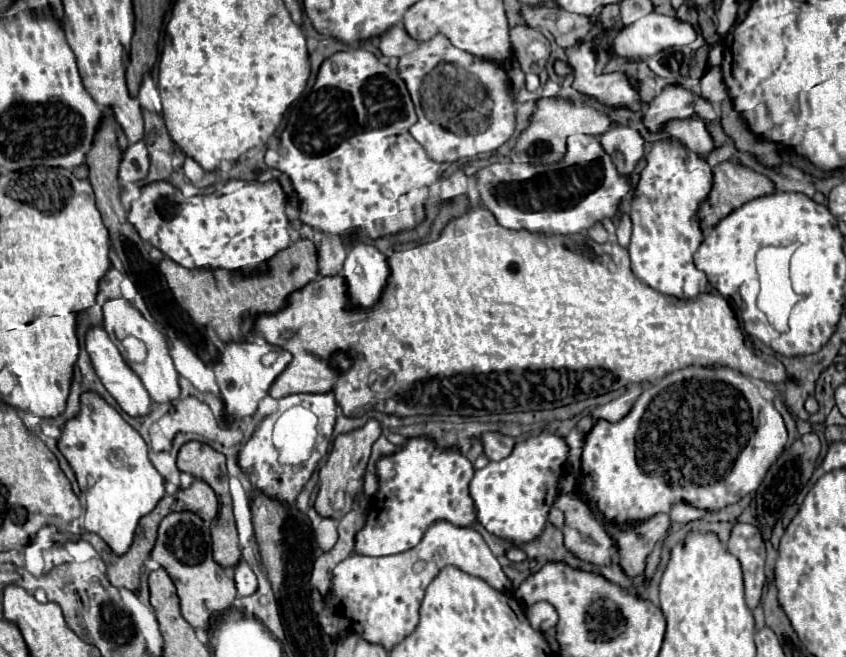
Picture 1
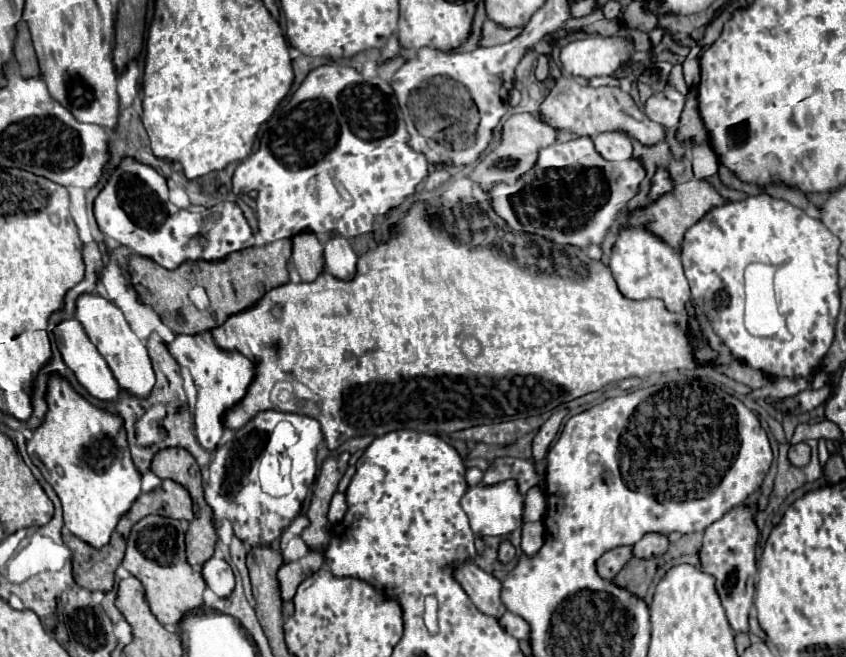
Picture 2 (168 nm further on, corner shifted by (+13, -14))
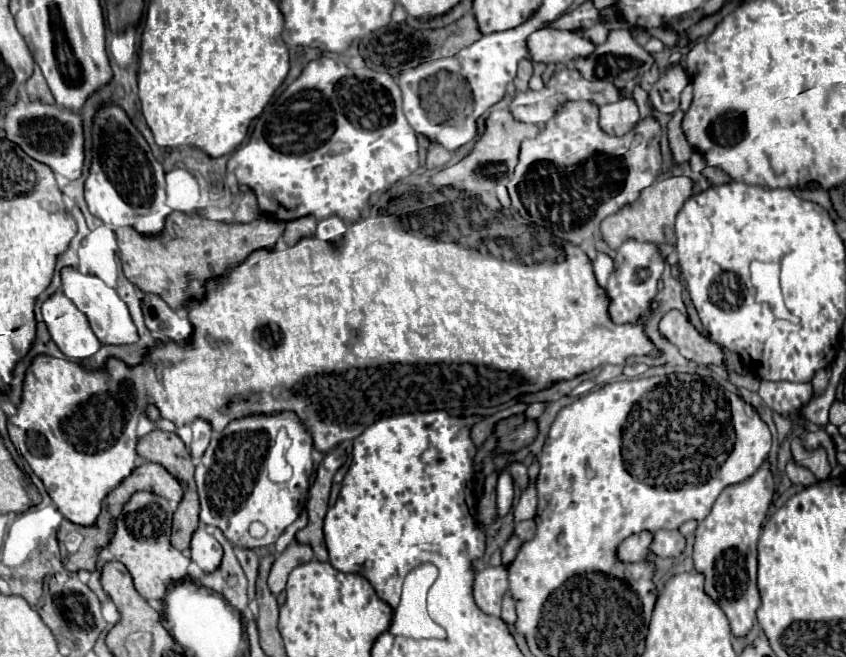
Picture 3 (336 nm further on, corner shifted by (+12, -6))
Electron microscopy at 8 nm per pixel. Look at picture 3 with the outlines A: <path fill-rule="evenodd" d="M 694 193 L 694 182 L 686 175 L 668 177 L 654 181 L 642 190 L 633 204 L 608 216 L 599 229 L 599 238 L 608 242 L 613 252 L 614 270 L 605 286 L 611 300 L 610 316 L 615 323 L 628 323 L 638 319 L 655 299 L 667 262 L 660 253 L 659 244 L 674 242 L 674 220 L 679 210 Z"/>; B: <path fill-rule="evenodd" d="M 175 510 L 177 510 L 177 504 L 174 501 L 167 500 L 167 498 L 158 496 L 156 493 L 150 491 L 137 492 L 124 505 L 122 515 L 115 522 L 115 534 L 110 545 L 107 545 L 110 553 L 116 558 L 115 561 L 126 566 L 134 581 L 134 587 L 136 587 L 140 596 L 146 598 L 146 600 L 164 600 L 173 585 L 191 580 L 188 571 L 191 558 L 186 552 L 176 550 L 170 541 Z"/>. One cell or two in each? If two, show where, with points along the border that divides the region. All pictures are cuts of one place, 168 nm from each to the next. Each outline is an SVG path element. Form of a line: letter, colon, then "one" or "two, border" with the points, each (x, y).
A: two, border (657, 245), (652, 241), (639, 241), (636, 238), (629, 238), (613, 252)
B: one

